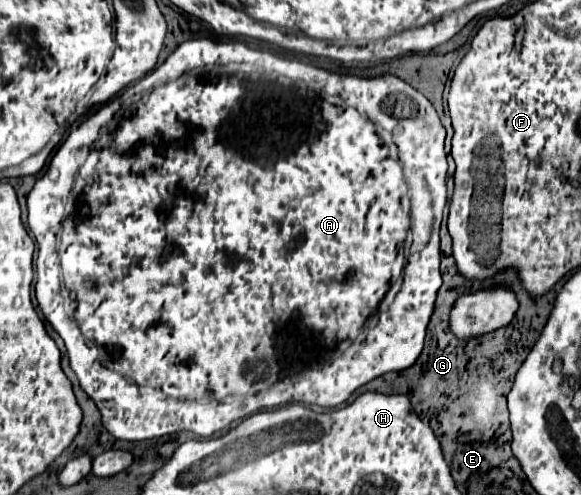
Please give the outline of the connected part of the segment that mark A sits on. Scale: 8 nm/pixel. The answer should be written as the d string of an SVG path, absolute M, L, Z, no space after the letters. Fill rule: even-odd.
M209 38L187 40L165 59L163 65L155 67L145 79L139 79L125 91L149 93L123 115L117 115L117 111L127 99L127 93L109 101L101 111L85 119L57 149L45 175L37 179L27 197L29 229L39 245L35 297L45 319L65 341L71 369L83 391L95 401L103 427L115 439L143 441L179 431L211 437L227 431L251 413L287 403L331 409L345 403L355 389L371 379L389 371L403 371L415 363L423 349L425 327L442 285L439 232L448 202L445 127L425 95L389 73L379 77L331 73L300 61L270 43L251 38L228 42ZM361 111L371 111L375 123ZM407 238L411 238L412 245L405 265L403 245ZM390 290L392 303L387 307L385 296ZM381 308L387 308L387 311L379 313L377 325L369 327L365 339L359 341L357 337L361 335L365 321ZM257 393L261 393L261 399L251 399L251 395Z

